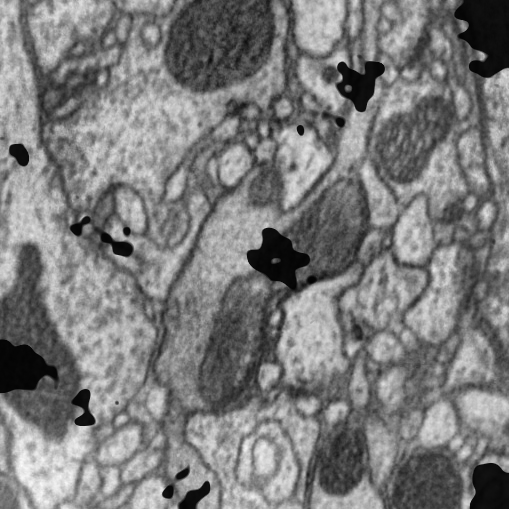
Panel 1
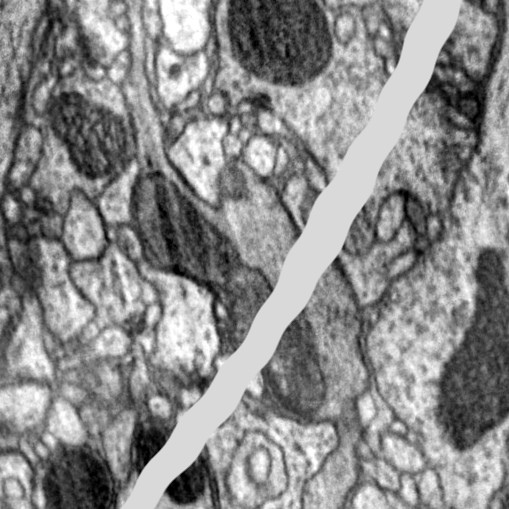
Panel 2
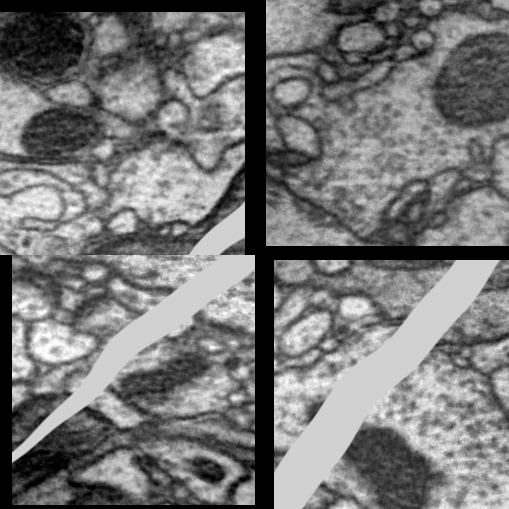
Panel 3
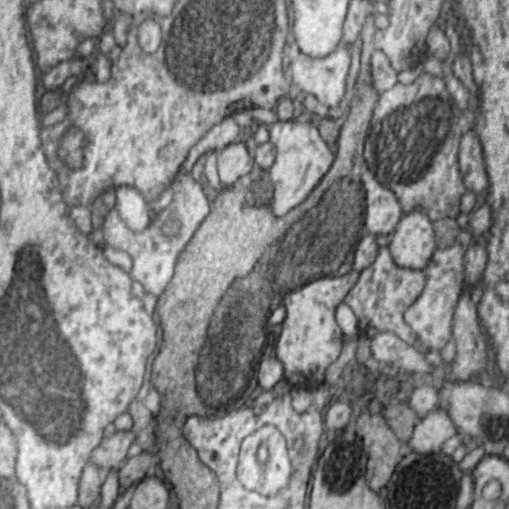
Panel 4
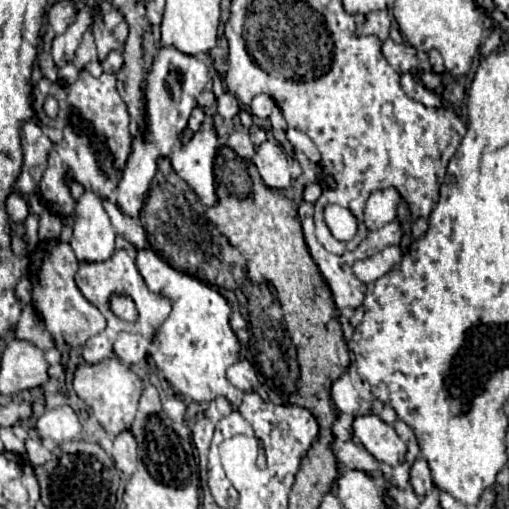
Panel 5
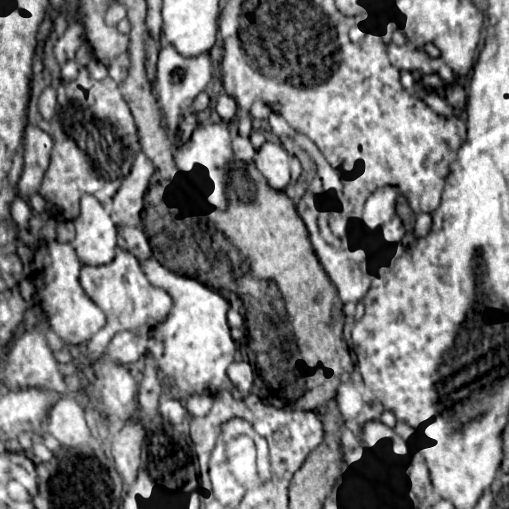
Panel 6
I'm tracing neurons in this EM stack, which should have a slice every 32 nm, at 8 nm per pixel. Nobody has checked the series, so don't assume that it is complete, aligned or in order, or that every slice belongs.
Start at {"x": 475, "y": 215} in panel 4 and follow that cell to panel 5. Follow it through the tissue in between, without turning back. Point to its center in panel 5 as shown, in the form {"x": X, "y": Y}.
{"x": 17, "y": 206}

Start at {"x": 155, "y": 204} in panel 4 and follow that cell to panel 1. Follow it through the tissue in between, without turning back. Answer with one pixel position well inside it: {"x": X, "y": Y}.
{"x": 175, "y": 187}

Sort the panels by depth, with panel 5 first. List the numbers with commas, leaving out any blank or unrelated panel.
5, 3, 6, 1, 2, 4

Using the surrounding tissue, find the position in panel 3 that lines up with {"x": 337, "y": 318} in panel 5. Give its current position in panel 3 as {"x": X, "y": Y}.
{"x": 462, "y": 340}

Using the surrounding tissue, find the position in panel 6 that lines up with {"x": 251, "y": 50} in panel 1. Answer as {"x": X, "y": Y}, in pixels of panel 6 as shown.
{"x": 257, "y": 50}

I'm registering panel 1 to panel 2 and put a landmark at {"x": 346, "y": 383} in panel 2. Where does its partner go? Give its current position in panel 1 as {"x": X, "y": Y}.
{"x": 176, "y": 375}

